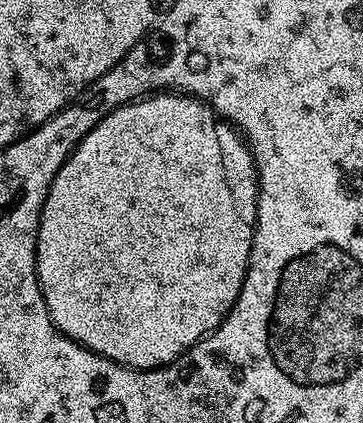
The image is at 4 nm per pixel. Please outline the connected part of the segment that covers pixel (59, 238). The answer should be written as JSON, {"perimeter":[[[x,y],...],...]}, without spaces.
{"perimeter":[[[153,94],[131,104],[123,104],[116,108],[109,116],[104,117],[86,138],[82,138],[76,148],[68,155],[68,161],[58,170],[54,182],[50,186],[48,196],[44,200],[44,208],[40,212],[40,229],[36,235],[36,277],[40,279],[40,289],[44,294],[44,301],[48,307],[48,317],[56,324],[56,329],[76,340],[90,352],[96,352],[99,356],[110,358],[114,363],[121,364],[123,368],[139,368],[147,370],[150,368],[164,368],[173,364],[177,358],[183,356],[188,349],[194,347],[199,340],[215,332],[221,322],[228,316],[228,311],[236,305],[236,299],[244,285],[244,279],[248,273],[248,263],[252,253],[252,239],[256,233],[256,197],[258,195],[258,173],[256,171],[256,160],[252,156],[252,150],[248,147],[243,135],[233,125],[229,124],[223,116],[217,114],[210,104],[191,94]]]}

